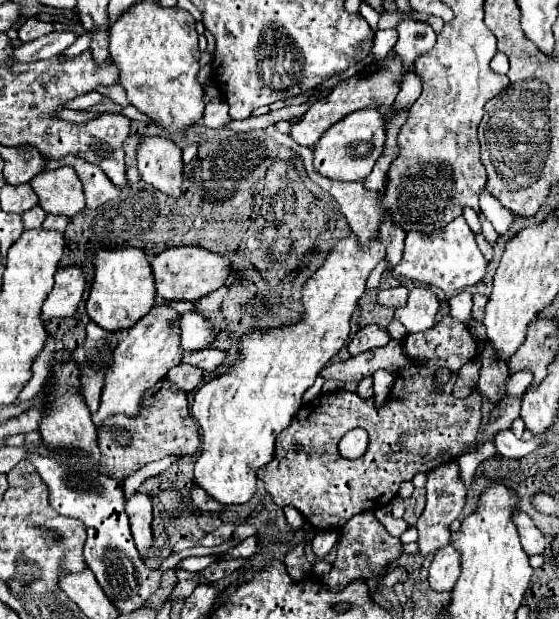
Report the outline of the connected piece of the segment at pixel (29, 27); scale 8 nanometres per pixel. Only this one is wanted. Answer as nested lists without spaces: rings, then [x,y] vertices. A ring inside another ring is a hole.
[[[26,20],[20,30],[18,30],[18,36],[22,42],[32,42],[40,36],[46,36],[54,30],[54,26],[50,22],[42,22],[42,20]]]

